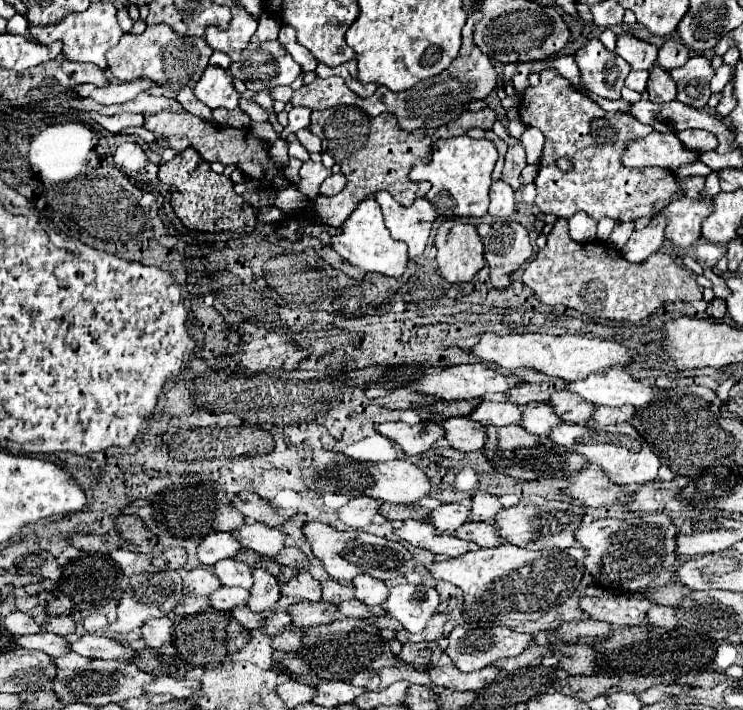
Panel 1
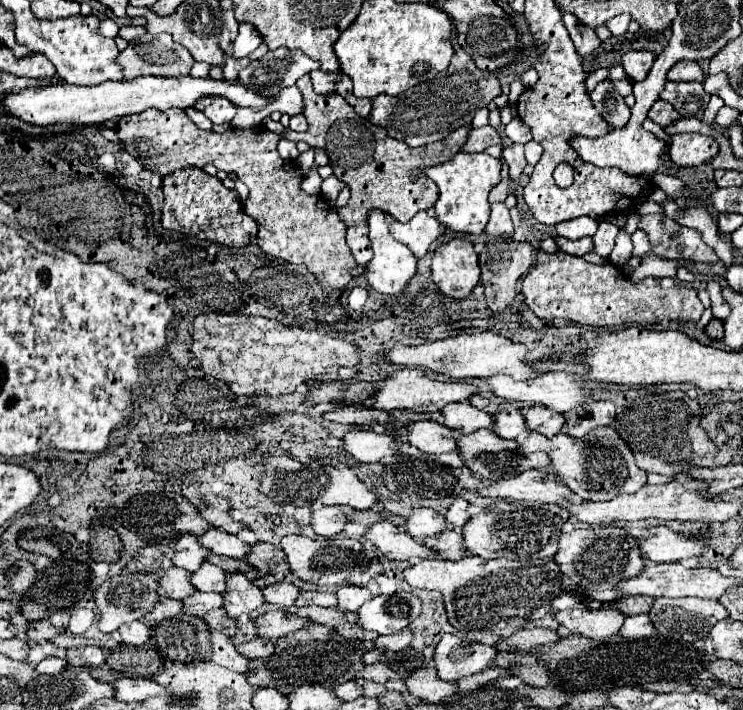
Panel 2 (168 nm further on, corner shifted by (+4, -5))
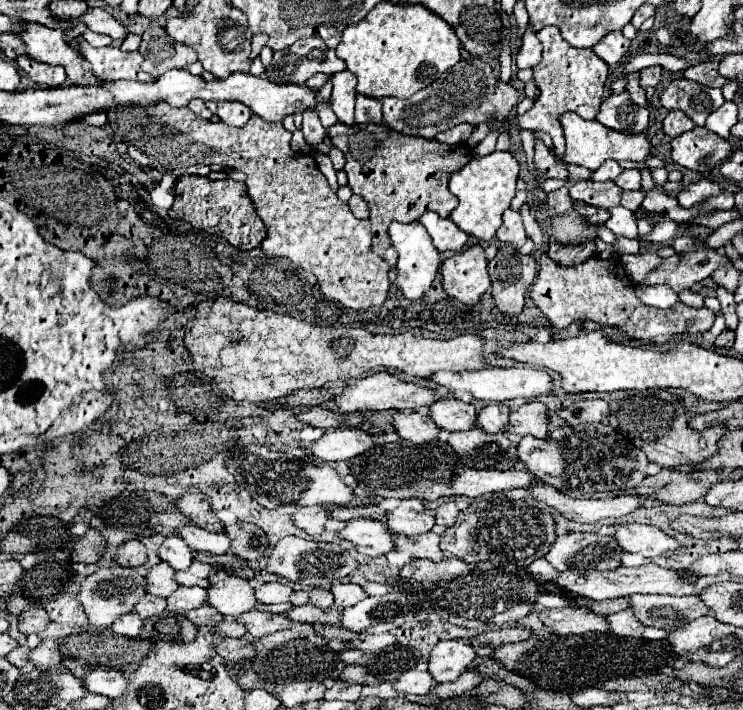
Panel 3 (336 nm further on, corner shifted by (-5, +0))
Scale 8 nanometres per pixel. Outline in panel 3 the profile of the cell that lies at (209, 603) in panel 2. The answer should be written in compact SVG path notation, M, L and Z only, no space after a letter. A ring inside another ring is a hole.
M178 587L172 595L166 597L166 611L184 613L206 603L206 589L202 587Z

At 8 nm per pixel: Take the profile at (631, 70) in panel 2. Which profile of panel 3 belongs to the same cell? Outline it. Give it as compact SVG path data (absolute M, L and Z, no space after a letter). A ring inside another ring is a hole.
M646 67L640 71L640 85L642 87L656 87L660 83L662 67Z

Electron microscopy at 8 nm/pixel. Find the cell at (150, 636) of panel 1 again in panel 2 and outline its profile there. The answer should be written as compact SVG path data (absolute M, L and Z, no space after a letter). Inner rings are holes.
M131 622L119 628L121 640L123 644L131 644L131 646L143 646L149 638L151 638L151 626L145 622Z

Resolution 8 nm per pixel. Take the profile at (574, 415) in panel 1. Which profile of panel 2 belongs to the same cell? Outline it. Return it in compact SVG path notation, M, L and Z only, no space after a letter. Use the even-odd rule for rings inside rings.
M539 404L525 408L525 420L531 430L545 436L555 436L563 430L563 414L551 412L551 408L543 408Z

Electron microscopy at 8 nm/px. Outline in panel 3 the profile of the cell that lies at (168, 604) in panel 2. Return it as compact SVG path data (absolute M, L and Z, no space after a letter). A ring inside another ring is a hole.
M144 595L144 599L140 599L140 603L136 603L136 613L138 613L142 619L146 619L146 617L152 617L152 615L164 613L164 607L166 607L164 597Z

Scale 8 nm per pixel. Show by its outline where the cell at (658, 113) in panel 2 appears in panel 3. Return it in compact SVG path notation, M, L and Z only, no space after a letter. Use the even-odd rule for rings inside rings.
M670 111L666 115L666 119L664 119L664 133L668 137L672 137L672 139L682 135L682 133L686 133L686 131L692 131L694 127L696 125L686 115L682 115L680 111Z

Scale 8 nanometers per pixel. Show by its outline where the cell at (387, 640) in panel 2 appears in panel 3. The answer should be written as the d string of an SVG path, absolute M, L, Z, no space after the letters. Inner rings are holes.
M362 633L358 637L352 637L348 641L348 647L374 653L374 651L382 651L388 645L394 645L394 643L396 643L396 639L390 633L382 633L382 635L366 635L366 633Z

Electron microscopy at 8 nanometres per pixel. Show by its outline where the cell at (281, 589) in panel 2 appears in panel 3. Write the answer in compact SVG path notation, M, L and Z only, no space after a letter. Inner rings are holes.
M264 583L254 589L258 603L286 603L292 595L292 589L282 583Z

